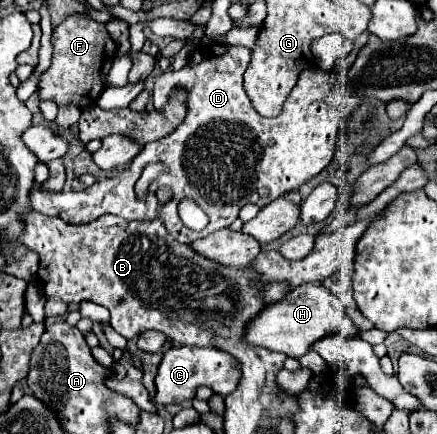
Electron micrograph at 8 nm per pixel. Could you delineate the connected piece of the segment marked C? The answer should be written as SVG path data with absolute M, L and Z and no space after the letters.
M171 347L169 351L165 351L159 369L157 369L157 377L155 377L155 397L153 403L155 405L175 405L175 403L183 403L195 397L195 391L205 385L209 389L213 389L213 393L227 397L229 393L233 393L239 385L241 379L241 363L239 359L235 359L231 353L223 351L223 349L215 349L215 347Z

